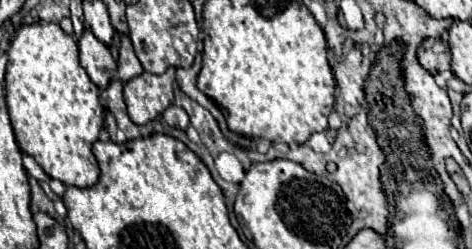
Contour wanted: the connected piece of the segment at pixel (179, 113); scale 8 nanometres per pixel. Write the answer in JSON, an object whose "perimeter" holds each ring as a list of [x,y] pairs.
{"perimeter":[[[169,106],[169,108],[165,110],[165,114],[163,114],[163,120],[165,120],[169,126],[181,128],[181,130],[187,130],[187,126],[189,126],[189,116],[187,116],[187,112],[185,112],[183,108],[179,108],[179,106]]]}

